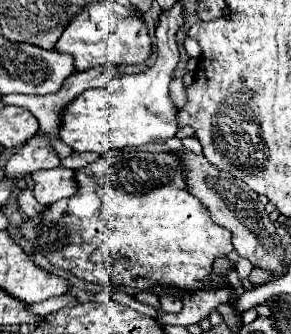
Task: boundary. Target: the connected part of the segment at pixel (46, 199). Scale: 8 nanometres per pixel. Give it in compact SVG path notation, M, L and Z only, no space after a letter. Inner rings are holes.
M51 168L51 170L37 170L31 172L31 180L35 182L33 196L39 204L49 206L61 198L71 198L75 194L75 172L69 168Z

